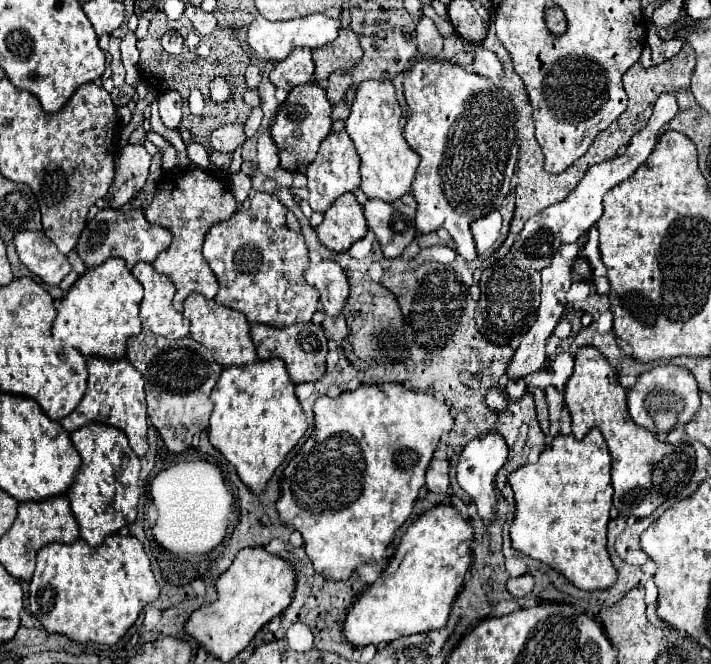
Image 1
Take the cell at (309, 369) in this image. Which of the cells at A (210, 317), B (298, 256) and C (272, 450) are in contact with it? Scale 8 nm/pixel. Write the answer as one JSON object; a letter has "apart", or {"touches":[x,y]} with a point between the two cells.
{"A":{"touches":[252,342]},"B":{"touches":[280,327]},"C":{"touches":[284,365]}}

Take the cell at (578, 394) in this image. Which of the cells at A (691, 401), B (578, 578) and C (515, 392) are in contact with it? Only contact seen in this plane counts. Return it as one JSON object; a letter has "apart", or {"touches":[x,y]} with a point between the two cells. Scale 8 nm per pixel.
{"A":{"touches":[632,418]},"B":{"touches":[608,451]},"C":"apart"}

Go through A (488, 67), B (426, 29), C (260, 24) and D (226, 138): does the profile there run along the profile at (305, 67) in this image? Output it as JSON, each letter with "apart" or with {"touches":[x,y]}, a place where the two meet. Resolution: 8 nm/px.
{"A":"apart","B":"apart","C":{"touches":[293,51]},"D":"apart"}

